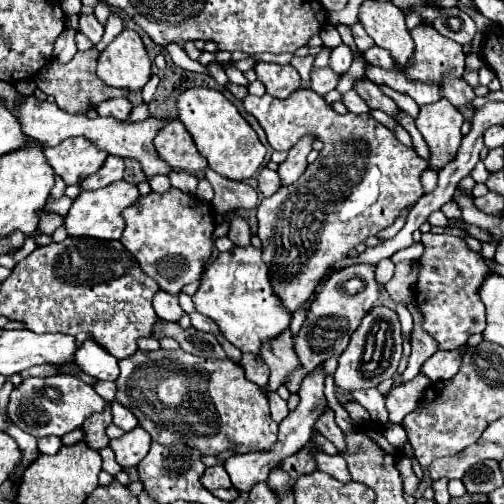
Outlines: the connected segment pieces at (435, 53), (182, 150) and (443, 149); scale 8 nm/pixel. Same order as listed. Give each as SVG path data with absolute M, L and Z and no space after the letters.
M428 24L416 26L414 30L410 30L410 34L414 38L416 50L410 64L403 71L408 78L438 82L446 72L462 76L464 54L460 44L446 40Z
M170 120L154 138L156 152L162 160L178 170L198 172L208 166L206 158L198 152L192 136L180 120Z
M442 98L442 100L434 102L434 104L420 106L420 114L416 116L416 128L420 130L420 134L424 136L428 148L430 148L430 170L438 172L450 160L454 160L458 144L462 140L462 132L460 132L462 124L464 124L464 116L446 98Z

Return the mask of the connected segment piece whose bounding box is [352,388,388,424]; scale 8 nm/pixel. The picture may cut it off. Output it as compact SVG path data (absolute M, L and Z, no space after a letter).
M377 388L362 389L352 392L353 399L362 404L370 418L374 422L380 422L380 424L386 424L388 420L388 412L386 412L385 398L377 390Z

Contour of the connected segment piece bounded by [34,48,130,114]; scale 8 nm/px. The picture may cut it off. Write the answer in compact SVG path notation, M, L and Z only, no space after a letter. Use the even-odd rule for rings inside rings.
M90 48L86 52L76 52L76 56L68 62L68 64L58 64L58 62L50 62L46 64L36 76L34 82L36 86L48 94L56 98L58 108L62 108L64 112L70 114L86 114L88 110L96 108L98 104L110 100L110 98L118 98L118 96L128 96L130 92L126 90L118 90L118 88L110 88L106 86L98 76L96 76L96 60L98 60L98 50Z

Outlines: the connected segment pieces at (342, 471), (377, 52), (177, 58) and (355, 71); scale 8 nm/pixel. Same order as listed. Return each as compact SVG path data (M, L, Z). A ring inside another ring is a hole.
M318 452L318 470L330 474L332 478L340 480L342 484L352 482L352 476L350 476L350 470L348 470L348 466L346 466L346 460L344 460L340 454L328 456L328 454L324 454L324 452Z
M370 46L370 48L366 50L364 58L366 58L370 64L374 64L374 66L380 66L380 68L386 68L386 70L398 70L398 68L394 68L394 64L392 64L394 60L390 60L390 52L386 52L386 50L378 48L378 46Z
M170 43L166 46L166 50L169 53L172 61L177 66L185 70L209 75L206 67L200 64L198 61L191 60L183 46L180 44Z
M359 52L357 58L353 60L350 69L340 77L340 80L336 87L340 93L343 94L348 90L354 88L354 84L356 84L356 82L360 80L361 77L363 78L363 76L365 76L365 69L361 61L362 56L363 54Z

